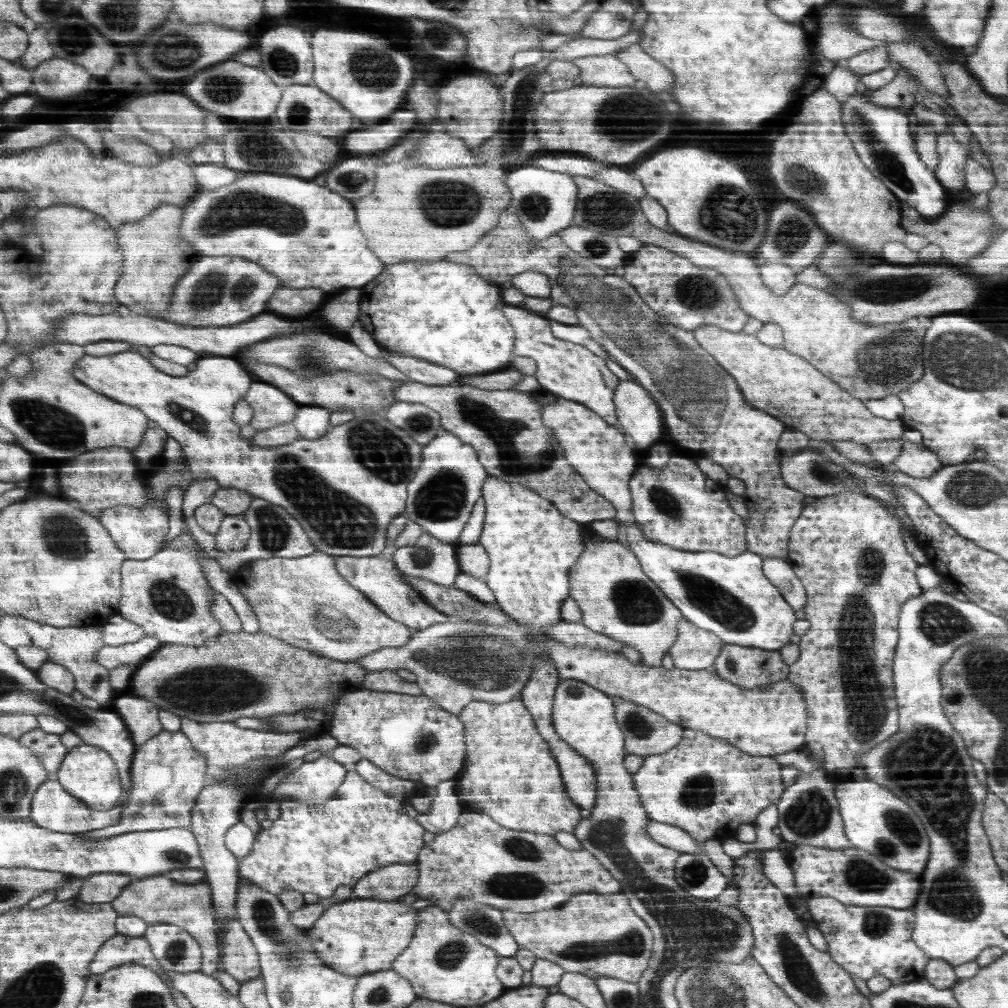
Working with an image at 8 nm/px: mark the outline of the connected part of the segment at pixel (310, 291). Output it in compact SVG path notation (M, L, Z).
M280 287L272 294L266 311L289 318L302 318L315 313L328 299L318 288L292 289Z

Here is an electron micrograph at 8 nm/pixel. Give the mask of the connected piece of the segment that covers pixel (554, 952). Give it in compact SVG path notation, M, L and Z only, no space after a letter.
M578 893L572 900L550 910L541 910L535 913L503 911L503 921L508 930L515 935L519 946L531 950L537 958L555 962L568 972L580 972L590 978L610 976L626 982L638 982L646 972L651 962L651 954L654 952L654 934L651 927L644 922L640 915L635 913L628 898L624 894L598 894Z

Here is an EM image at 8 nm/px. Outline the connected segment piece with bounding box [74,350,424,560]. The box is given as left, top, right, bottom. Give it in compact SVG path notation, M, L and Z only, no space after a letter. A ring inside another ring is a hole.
M130 350L101 357L87 354L82 360L76 363L74 376L76 376L80 382L92 386L96 392L107 394L109 398L114 398L115 400L119 400L119 402L124 402L125 404L140 408L144 413L148 414L152 420L156 421L160 427L164 427L175 440L180 442L183 448L184 460L181 467L173 468L172 466L166 466L164 471L153 476L147 482L148 487L150 487L150 500L148 500L146 506L116 506L116 508L110 508L110 510L106 510L106 512L100 514L100 519L102 519L104 525L108 527L108 530L111 531L112 536L116 539L116 543L120 546L121 550L124 550L124 553L127 554L128 558L130 560L150 560L150 558L155 557L163 550L164 540L166 540L166 536L168 536L168 532L170 532L169 505L166 502L169 488L171 486L178 486L185 492L194 479L204 478L214 478L215 480L218 480L218 484L220 484L221 488L237 488L244 490L252 497L263 498L268 502L273 502L284 507L288 511L288 514L293 515L300 523L300 526L302 526L310 536L311 543L314 544L319 552L332 555L333 557L362 557L382 554L387 546L387 528L390 526L390 522L392 522L396 516L402 515L407 508L407 487L410 485L410 482L414 480L415 474L422 464L424 444L414 441L406 431L388 421L386 414L381 412L355 415L348 424L344 424L344 426L336 426L336 428L332 428L326 436L320 436L320 438L316 438L316 440L308 440L301 437L299 440L286 444L286 446L280 446L280 448L258 448L258 446L254 444L253 438L247 439L240 436L241 427L234 422L234 408L236 408L236 404L238 404L240 400L244 400L248 387L253 383L246 370L246 366L235 356L225 357L222 355L212 355L210 357L205 355L200 357L197 365L198 367L190 372L190 374L186 374L186 376L168 374L166 371L158 369L148 357L143 356L139 351Z

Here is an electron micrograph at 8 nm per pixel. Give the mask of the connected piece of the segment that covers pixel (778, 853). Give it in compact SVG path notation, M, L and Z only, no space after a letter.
M776 846L762 849L762 870L773 886L776 886L779 890L784 890L784 894L803 901L798 896L794 871L786 862L784 851Z

